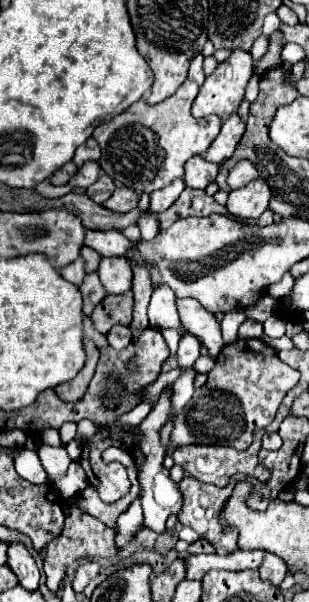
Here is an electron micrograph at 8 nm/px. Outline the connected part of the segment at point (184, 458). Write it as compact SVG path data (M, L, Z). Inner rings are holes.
M260 431L256 433L254 437L254 443L246 449L246 451L236 451L232 447L222 447L222 445L182 445L182 447L176 447L174 449L174 461L178 465L184 467L184 471L194 477L194 479L200 479L204 483L214 483L218 487L224 487L228 483L228 479L234 475L234 473L244 473L248 477L256 477L260 481L266 481L270 477L268 469L264 469L260 463L258 463L258 451L262 447L262 435L266 431Z

